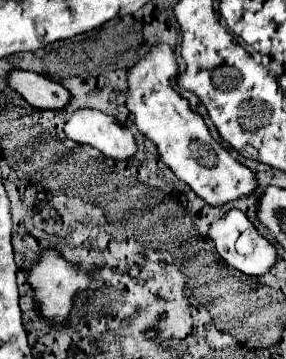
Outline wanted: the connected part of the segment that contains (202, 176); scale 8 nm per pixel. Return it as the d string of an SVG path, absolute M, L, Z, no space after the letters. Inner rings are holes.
M163 43L151 47L151 51L129 71L127 109L131 111L135 125L157 145L161 159L173 169L173 173L209 205L221 207L235 199L253 195L257 189L255 173L231 157L231 153L211 137L201 115L193 113L187 99L171 89L171 81L175 77L175 55L171 47Z

